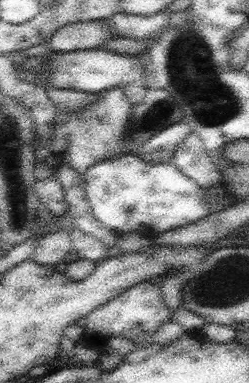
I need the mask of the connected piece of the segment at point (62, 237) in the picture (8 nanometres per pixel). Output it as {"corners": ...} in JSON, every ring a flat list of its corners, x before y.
{"corners":[[61,228,59,231,46,234,37,242,33,259,41,265,52,268,63,262,65,255,72,250,71,232,68,228]]}

